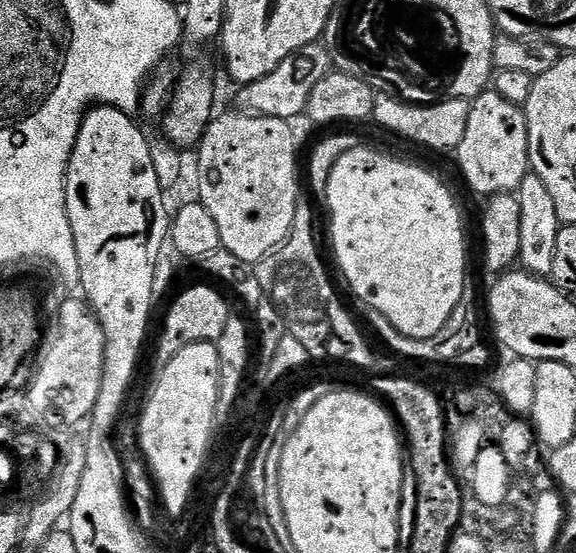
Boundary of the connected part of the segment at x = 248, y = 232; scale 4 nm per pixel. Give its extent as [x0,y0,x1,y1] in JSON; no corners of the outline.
[196,110,299,266]

